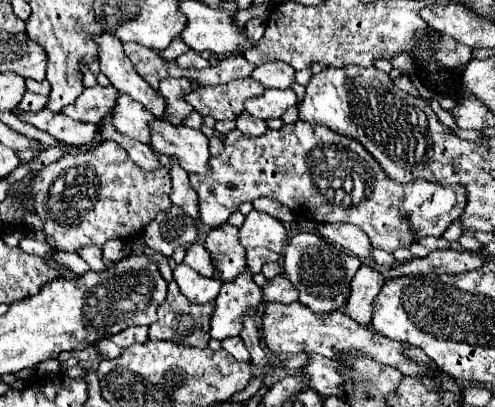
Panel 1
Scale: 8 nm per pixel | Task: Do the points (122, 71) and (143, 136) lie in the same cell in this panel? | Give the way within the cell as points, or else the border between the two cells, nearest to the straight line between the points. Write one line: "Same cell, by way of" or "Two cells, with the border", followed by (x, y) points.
Two cells, with the border (119, 95), (129, 95), (134, 101), (140, 102), (155, 118)

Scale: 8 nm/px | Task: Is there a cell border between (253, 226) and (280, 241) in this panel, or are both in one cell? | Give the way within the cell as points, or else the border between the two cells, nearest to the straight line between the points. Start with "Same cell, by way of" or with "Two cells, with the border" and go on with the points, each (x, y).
Same cell, by way of (267, 229)

